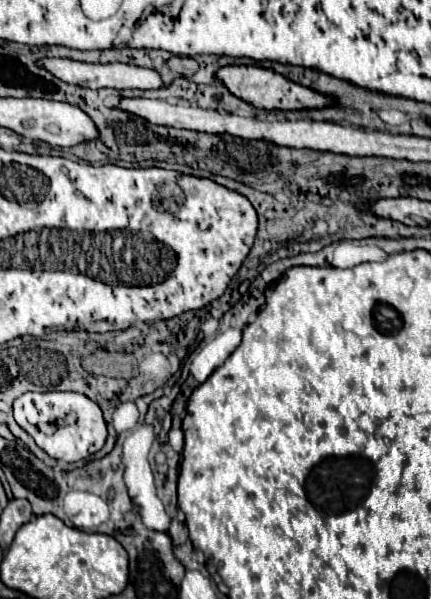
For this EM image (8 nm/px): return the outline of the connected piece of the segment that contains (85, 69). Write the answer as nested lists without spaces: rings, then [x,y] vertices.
[[[42,58],[36,62],[36,66],[44,66],[44,70],[48,70],[50,74],[54,74],[56,78],[68,82],[68,84],[76,84],[82,88],[116,88],[116,90],[124,90],[124,88],[140,88],[140,90],[148,90],[148,88],[160,88],[160,76],[156,70],[150,68],[140,68],[140,66],[132,66],[132,64],[86,64],[86,62],[76,62],[76,60],[68,60],[68,58]]]

